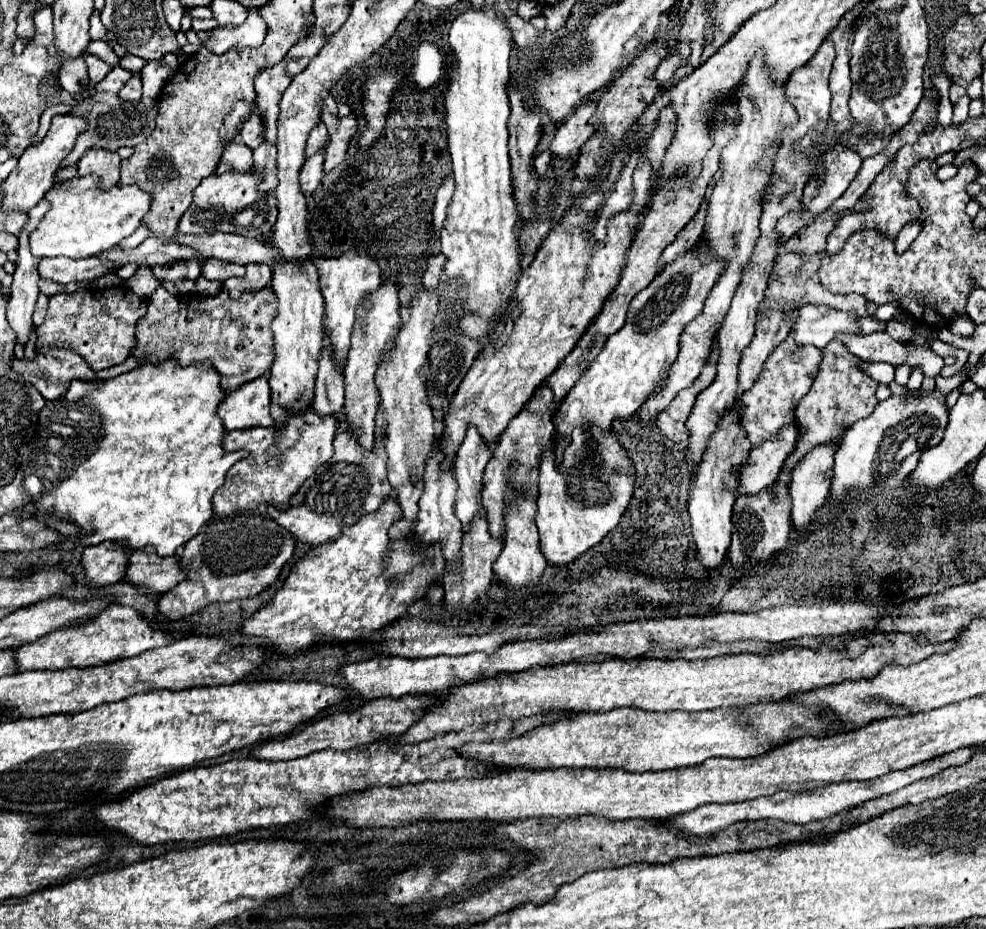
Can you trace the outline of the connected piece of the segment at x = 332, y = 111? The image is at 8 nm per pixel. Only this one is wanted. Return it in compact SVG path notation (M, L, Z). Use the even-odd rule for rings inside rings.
M326 95L326 101L322 103L322 121L326 123L328 133L332 135L338 125L338 109L336 109L336 101L332 95Z

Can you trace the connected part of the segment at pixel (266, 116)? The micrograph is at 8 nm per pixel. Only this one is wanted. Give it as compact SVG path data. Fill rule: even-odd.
M284 61L264 69L256 81L256 95L258 95L258 109L262 111L262 125L264 125L264 141L276 143L276 125L274 121L278 121L278 101L282 97L282 93L286 91L286 87L290 85L290 79L286 77L284 71Z

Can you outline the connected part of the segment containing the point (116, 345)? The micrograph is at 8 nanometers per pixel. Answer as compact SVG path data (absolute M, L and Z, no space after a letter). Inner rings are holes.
M126 285L54 295L50 297L46 321L36 327L36 351L42 351L44 347L74 349L94 371L120 365L128 359L130 349L134 347L136 323L146 315L146 307L148 301L138 297Z

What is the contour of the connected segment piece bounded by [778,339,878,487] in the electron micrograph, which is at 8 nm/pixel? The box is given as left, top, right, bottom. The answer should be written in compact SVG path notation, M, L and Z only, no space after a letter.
M830 341L824 349L822 349L822 361L818 367L818 375L812 383L812 389L804 395L804 399L798 403L796 409L796 423L798 423L798 443L794 447L794 451L790 453L790 457L784 461L784 467L778 475L778 481L784 483L786 487L790 485L790 475L792 469L802 461L802 457L806 457L806 453L810 449L814 449L814 445L822 445L826 441L840 441L846 435L846 429L862 419L868 417L876 405L876 387L878 383L874 379L870 379L866 373L862 373L858 369L858 357L852 355L840 341Z

